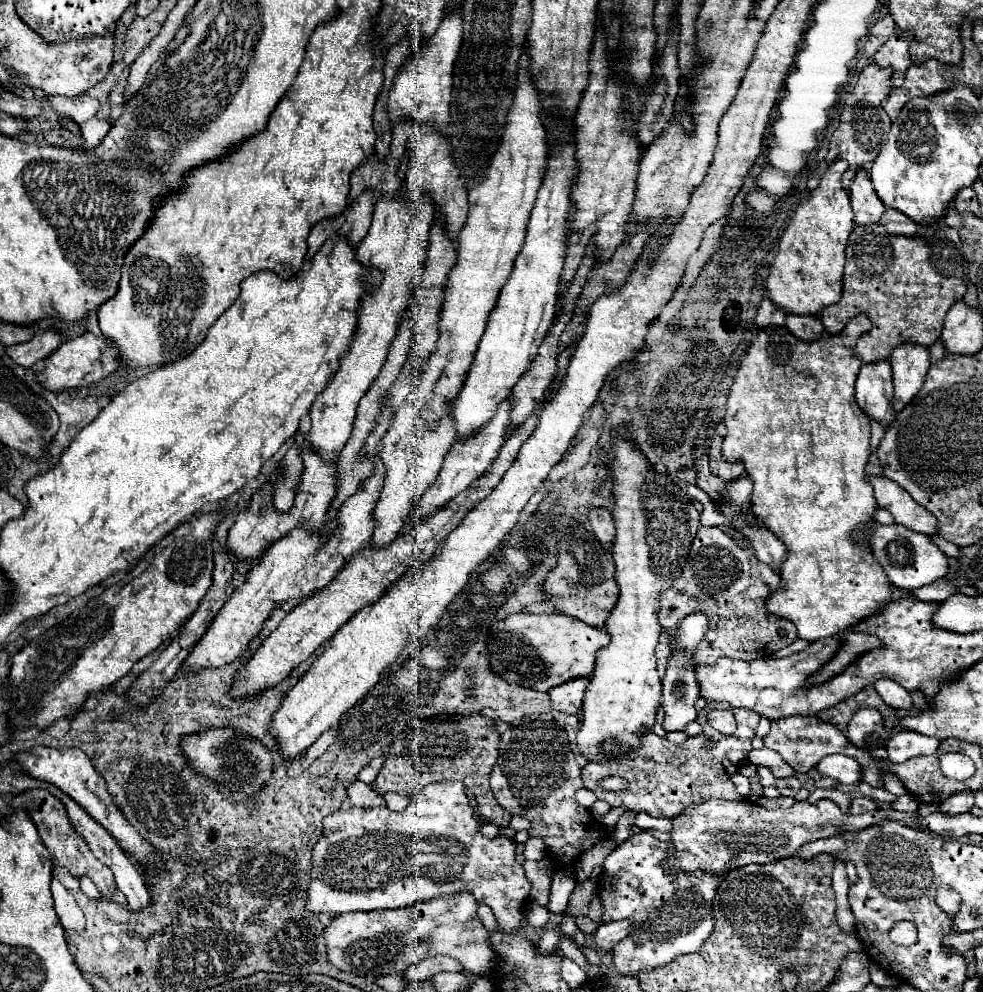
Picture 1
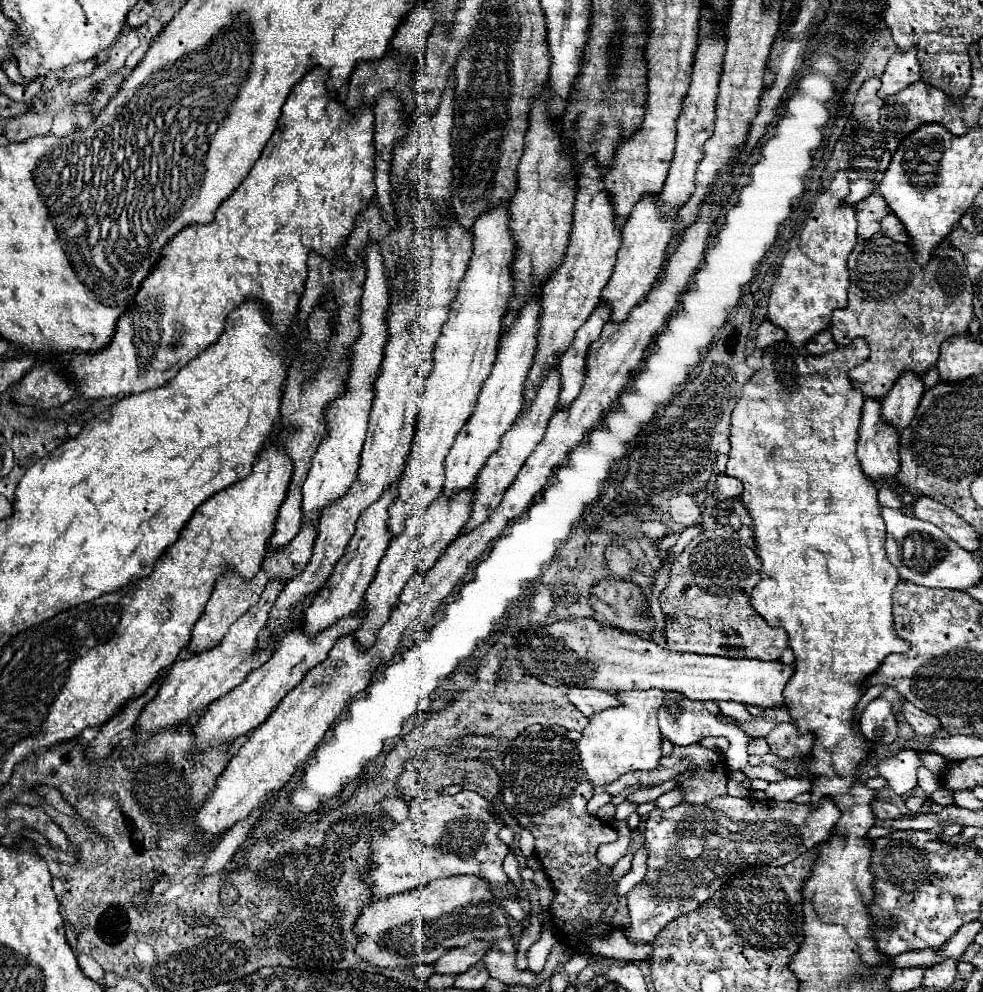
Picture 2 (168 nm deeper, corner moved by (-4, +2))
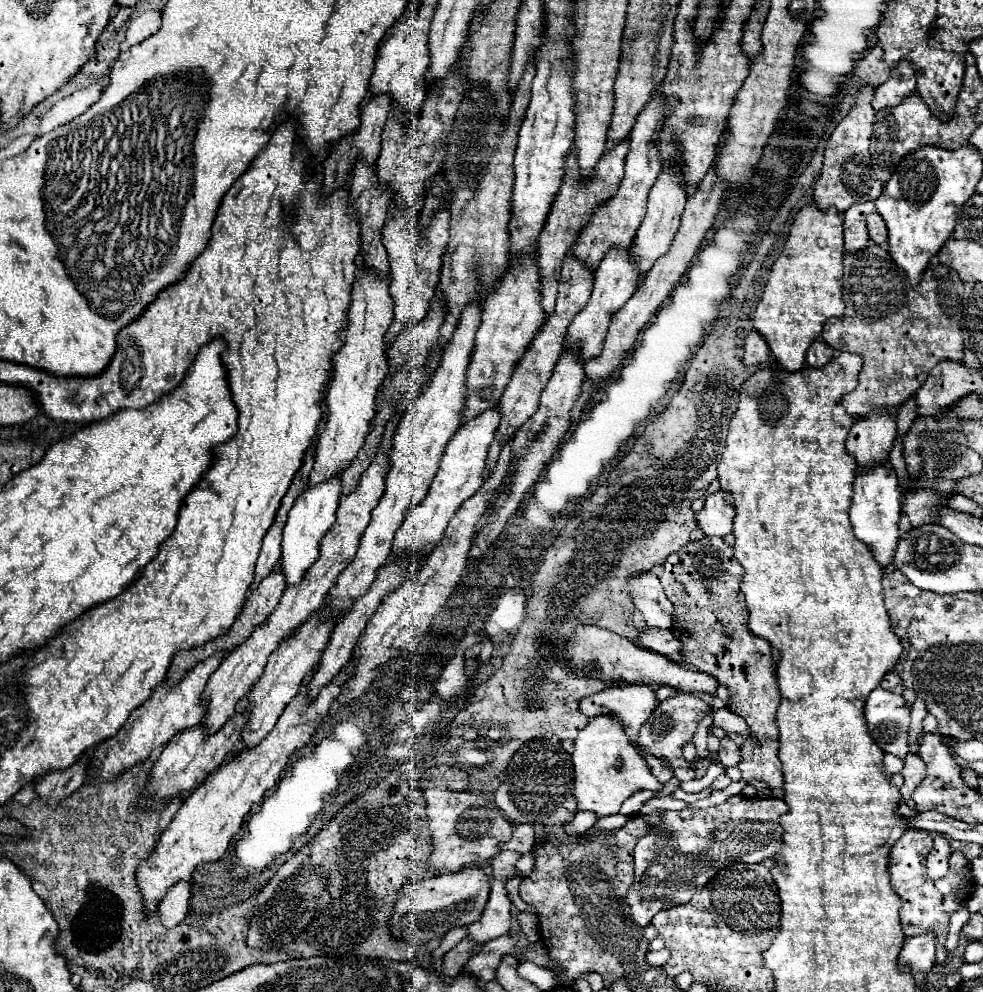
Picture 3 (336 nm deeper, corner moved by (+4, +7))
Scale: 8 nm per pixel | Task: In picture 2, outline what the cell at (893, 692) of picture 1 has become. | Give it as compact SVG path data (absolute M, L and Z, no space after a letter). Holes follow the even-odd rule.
M908 701L902 703L900 711L902 711L902 715L906 717L906 721L912 725L912 729L916 731L916 735L920 735L920 737L930 739L930 737L934 737L934 733L942 727L936 717L932 717L932 715L928 715L928 713L920 711L920 709L916 709L916 707L914 707L912 703L908 703Z

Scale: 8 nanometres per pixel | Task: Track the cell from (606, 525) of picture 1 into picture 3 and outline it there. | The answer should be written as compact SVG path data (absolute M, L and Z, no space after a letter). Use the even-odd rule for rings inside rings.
M652 570L628 578L628 592L646 624L672 628L672 602L666 598L662 584Z

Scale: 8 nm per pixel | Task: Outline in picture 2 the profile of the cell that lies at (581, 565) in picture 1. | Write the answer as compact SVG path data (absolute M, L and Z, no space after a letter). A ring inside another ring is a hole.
M600 581L592 591L590 605L596 611L596 617L606 625L628 633L642 633L650 639L656 631L644 591L630 581Z

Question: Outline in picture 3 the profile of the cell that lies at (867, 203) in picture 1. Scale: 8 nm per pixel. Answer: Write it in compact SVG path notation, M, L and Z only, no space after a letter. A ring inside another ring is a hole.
M872 200L860 202L850 206L844 212L844 246L846 250L854 252L868 244L868 228L866 228L866 216L870 212L876 212L876 206Z

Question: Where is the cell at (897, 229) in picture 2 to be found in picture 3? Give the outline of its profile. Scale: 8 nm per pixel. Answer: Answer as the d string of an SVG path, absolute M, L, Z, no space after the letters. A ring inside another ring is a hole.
M874 212L874 214L870 214L870 216L868 216L866 224L868 224L870 238L872 238L876 244L886 246L886 244L888 244L888 228L886 228L886 224L884 224L882 216L880 216L878 212Z

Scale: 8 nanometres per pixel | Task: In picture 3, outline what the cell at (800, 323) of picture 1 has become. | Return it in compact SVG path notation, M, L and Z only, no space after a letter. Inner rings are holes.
M814 340L806 352L806 364L818 368L818 366L824 366L832 356L834 356L834 350L828 348L824 340Z

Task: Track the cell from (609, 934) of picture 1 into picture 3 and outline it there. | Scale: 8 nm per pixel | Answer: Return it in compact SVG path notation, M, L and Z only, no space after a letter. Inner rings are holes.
M774 796L744 798L736 804L724 802L700 810L664 810L660 824L650 824L648 834L634 848L634 884L626 898L634 922L646 928L662 908L688 902L722 868L736 862L756 864L776 856L784 834L778 818L784 812L788 812L788 804Z

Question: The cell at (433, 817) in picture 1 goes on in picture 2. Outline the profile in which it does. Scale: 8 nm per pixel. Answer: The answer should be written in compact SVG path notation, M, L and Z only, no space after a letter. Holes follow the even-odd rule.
M460 791L456 795L438 795L428 801L412 801L410 815L384 837L374 837L372 869L368 881L376 899L412 891L436 879L454 875L476 875L492 885L506 885L508 875L502 869L504 857L510 853L508 845L498 839L504 821L494 815L494 807L474 791Z

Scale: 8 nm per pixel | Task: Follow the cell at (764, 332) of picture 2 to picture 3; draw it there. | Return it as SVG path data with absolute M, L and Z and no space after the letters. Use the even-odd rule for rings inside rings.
M750 332L746 336L746 344L744 344L744 358L742 362L746 366L760 366L766 364L770 360L770 350L768 350L768 342L764 340L764 336L760 332Z

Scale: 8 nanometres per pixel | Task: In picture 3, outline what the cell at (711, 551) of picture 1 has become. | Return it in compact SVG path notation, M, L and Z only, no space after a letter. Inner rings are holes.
M704 536L702 540L688 542L678 552L670 554L664 562L664 570L660 576L660 582L666 590L666 596L674 604L672 612L672 632L682 642L682 660L688 666L694 666L696 670L708 672L724 684L732 694L732 706L730 710L742 716L748 726L752 728L754 736L760 740L760 744L742 744L742 762L738 764L742 776L748 776L748 784L762 788L782 788L784 786L784 774L782 764L778 758L778 724L776 724L776 708L778 708L778 680L776 680L776 662L772 658L772 644L748 628L748 610L744 604L744 594L740 592L740 580L742 580L744 568L734 556L734 548L726 544L718 536Z

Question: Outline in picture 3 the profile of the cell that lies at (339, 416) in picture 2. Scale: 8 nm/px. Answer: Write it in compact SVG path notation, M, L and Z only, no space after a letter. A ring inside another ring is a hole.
M342 472L334 474L332 478L328 478L320 484L308 486L308 490L304 490L296 498L292 510L288 512L288 522L286 522L284 540L282 540L282 568L286 572L286 582L288 584L300 582L304 572L316 562L318 544L336 520L336 508L338 508L340 494L342 494Z

